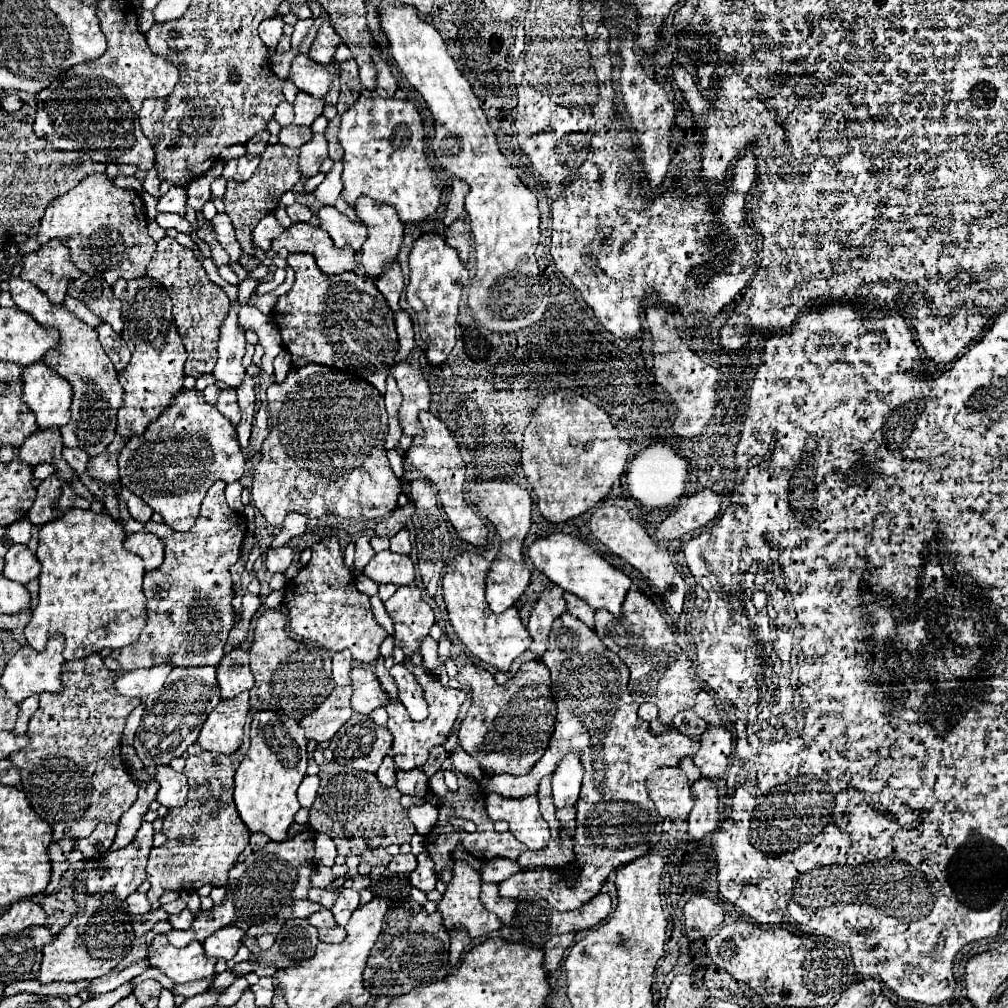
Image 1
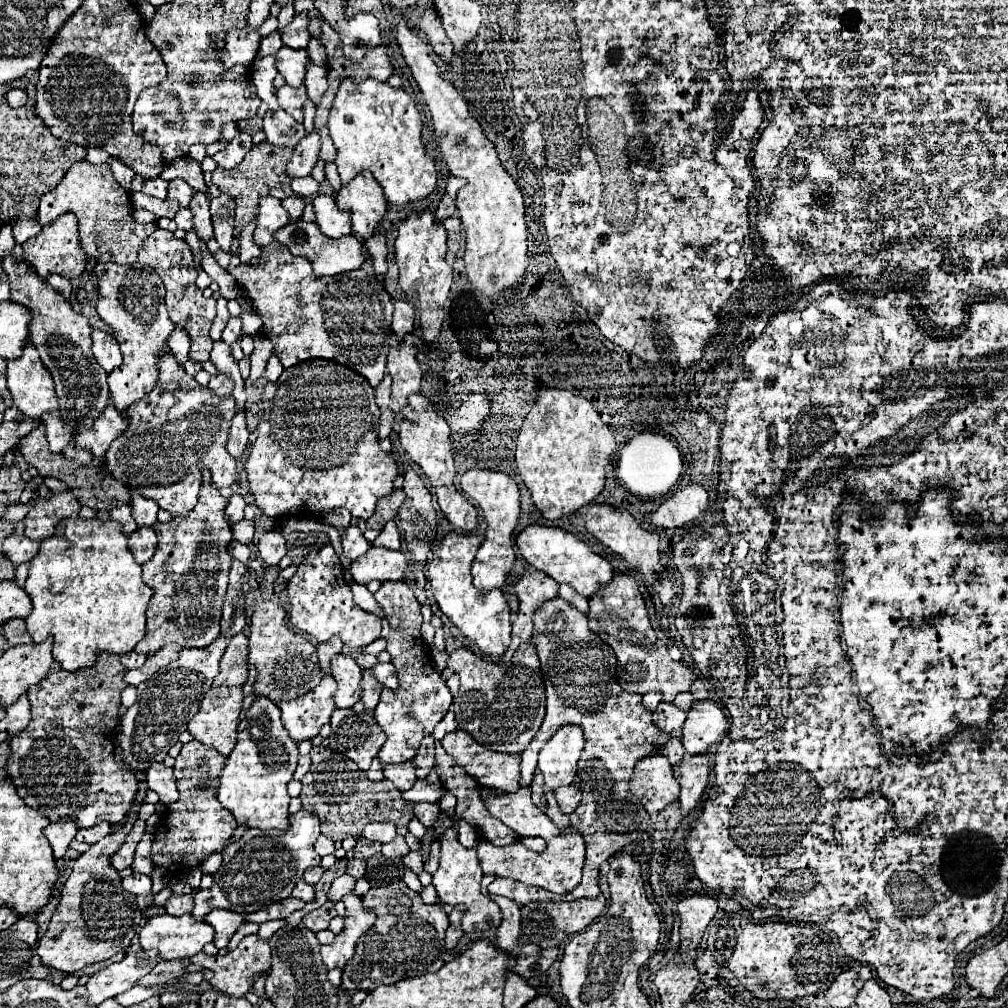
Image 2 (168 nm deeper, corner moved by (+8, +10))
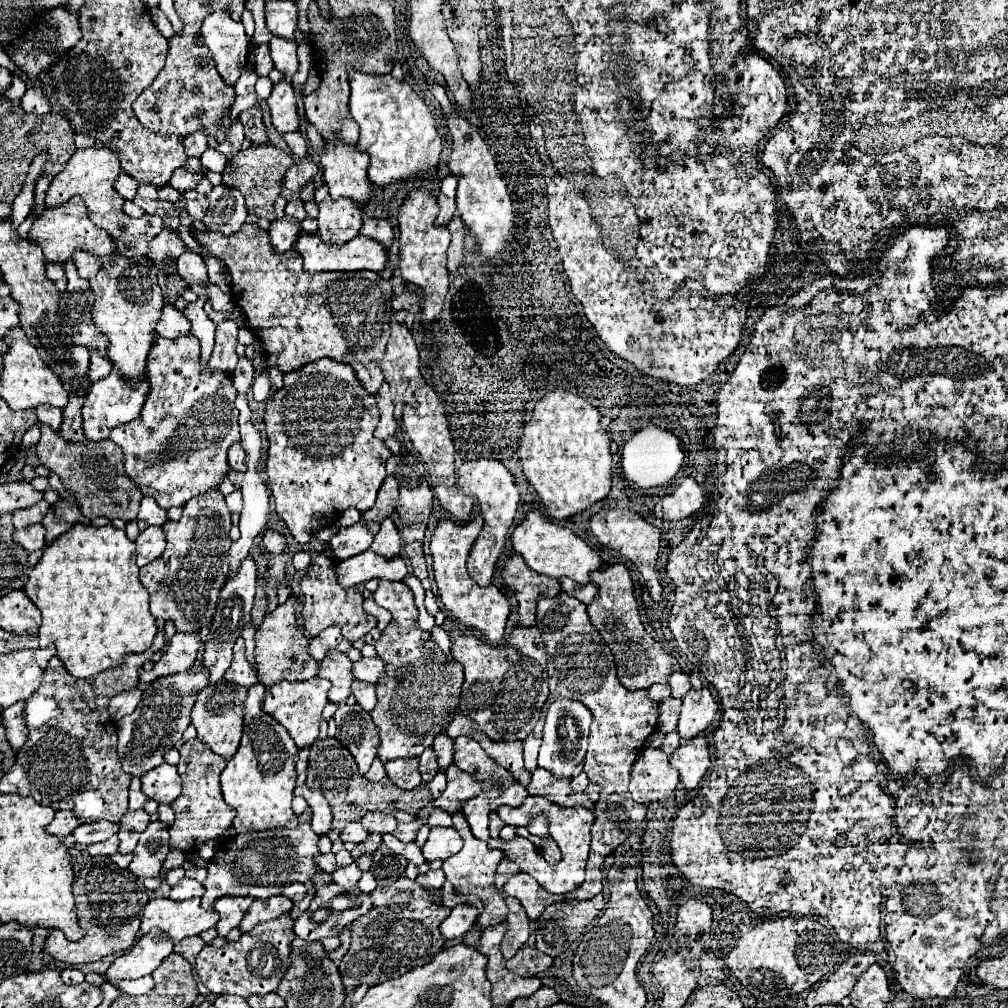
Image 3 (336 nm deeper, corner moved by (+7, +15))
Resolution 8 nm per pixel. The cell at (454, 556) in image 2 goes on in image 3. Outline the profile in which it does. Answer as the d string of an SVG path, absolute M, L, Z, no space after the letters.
M475 516L465 524L457 524L453 520L441 520L435 528L435 534L431 536L431 556L433 556L433 574L437 584L437 594L441 604L465 626L477 628L483 638L491 644L499 644L505 634L507 616L509 616L509 602L505 594L497 586L481 588L477 586L471 576L467 574L467 556L473 548L473 542L477 540L479 532L483 528L483 518Z

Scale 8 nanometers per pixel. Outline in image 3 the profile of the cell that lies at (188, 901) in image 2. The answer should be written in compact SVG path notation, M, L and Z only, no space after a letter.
M183 878L177 886L171 888L171 900L175 900L175 902L195 898L195 896L203 896L203 886L197 880Z

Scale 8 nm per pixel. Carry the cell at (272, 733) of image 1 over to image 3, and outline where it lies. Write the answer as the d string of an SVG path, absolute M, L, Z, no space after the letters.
M255 684L249 688L249 696L245 700L245 716L243 716L243 738L237 754L227 762L227 768L221 772L221 790L225 802L237 810L233 820L233 828L237 832L251 830L269 830L275 826L295 828L297 816L291 808L293 788L295 788L295 764L299 748L291 740L289 732L275 722L267 712L263 712L263 684Z

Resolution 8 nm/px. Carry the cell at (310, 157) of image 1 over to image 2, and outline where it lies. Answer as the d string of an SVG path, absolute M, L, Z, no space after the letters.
M312 131L296 145L294 155L286 165L286 175L290 179L308 177L318 161L318 151L320 151L320 135L316 131Z

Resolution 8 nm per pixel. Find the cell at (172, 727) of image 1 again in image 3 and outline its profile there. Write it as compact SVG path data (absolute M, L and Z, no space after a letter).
M203 666L197 672L189 668L185 672L153 680L149 688L143 690L141 702L135 708L135 712L117 722L117 736L119 736L117 754L127 774L143 776L151 768L163 764L163 754L171 750L177 740L181 740L181 734L189 726L189 712L199 692L209 684L207 676L209 672Z

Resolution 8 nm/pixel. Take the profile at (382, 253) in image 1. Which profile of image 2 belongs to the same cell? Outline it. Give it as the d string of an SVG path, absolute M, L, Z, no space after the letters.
M370 171L358 173L348 185L340 187L336 193L336 205L352 213L352 231L358 239L368 239L386 213L382 187L374 181Z

